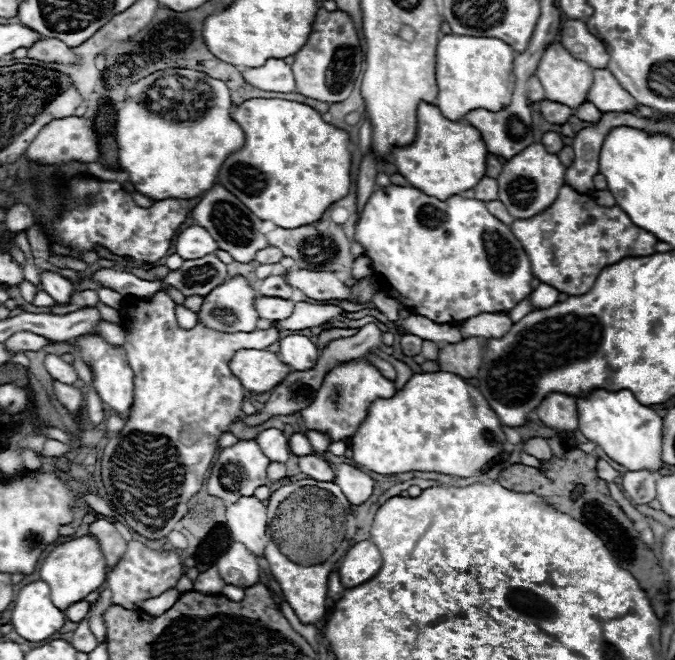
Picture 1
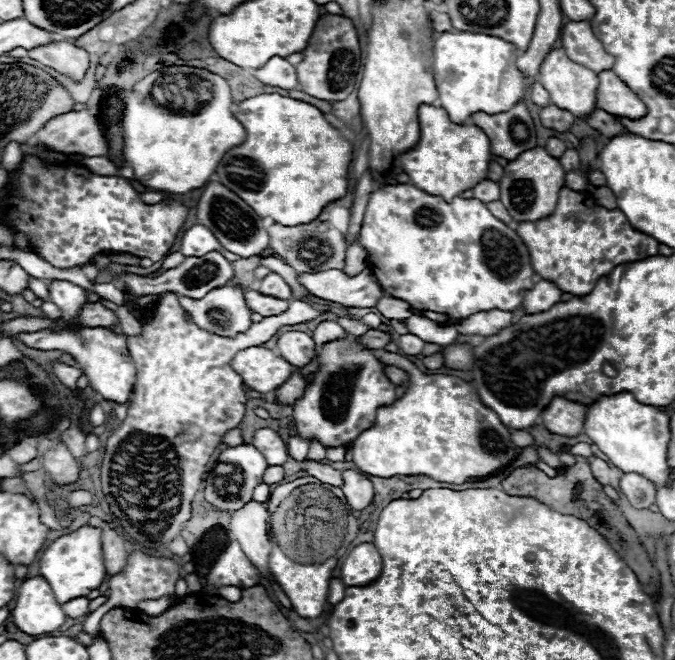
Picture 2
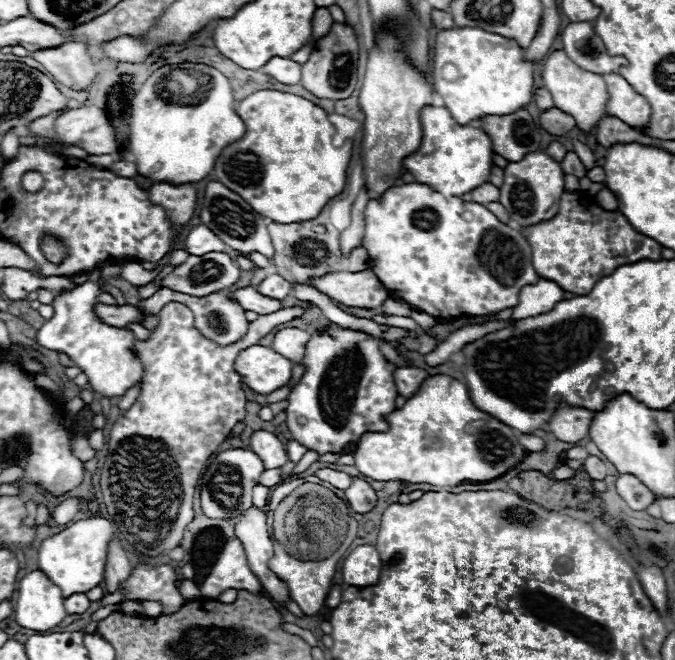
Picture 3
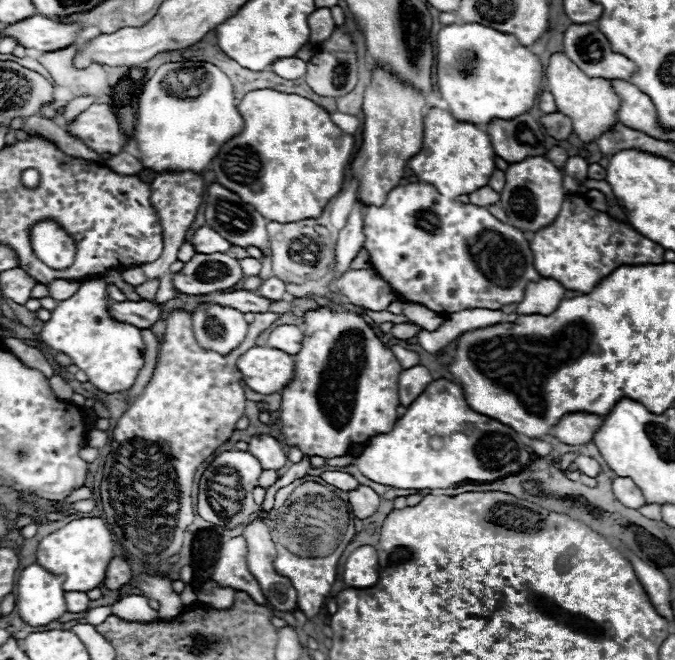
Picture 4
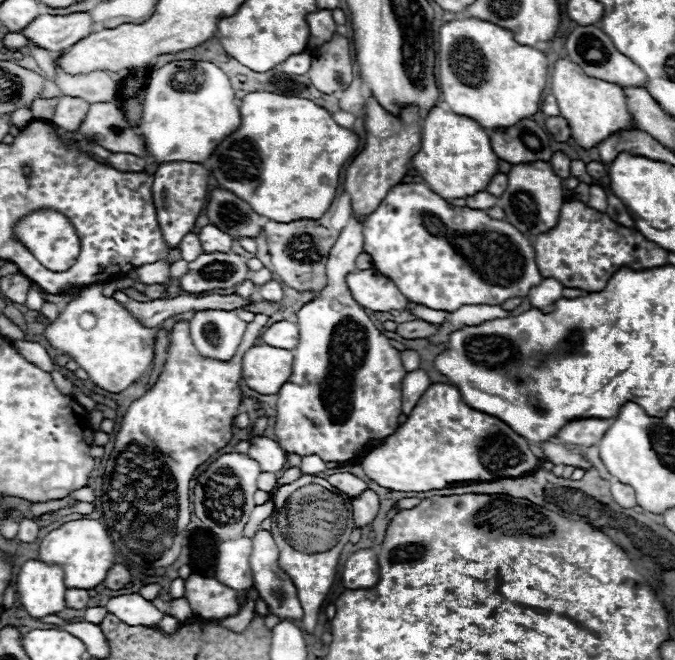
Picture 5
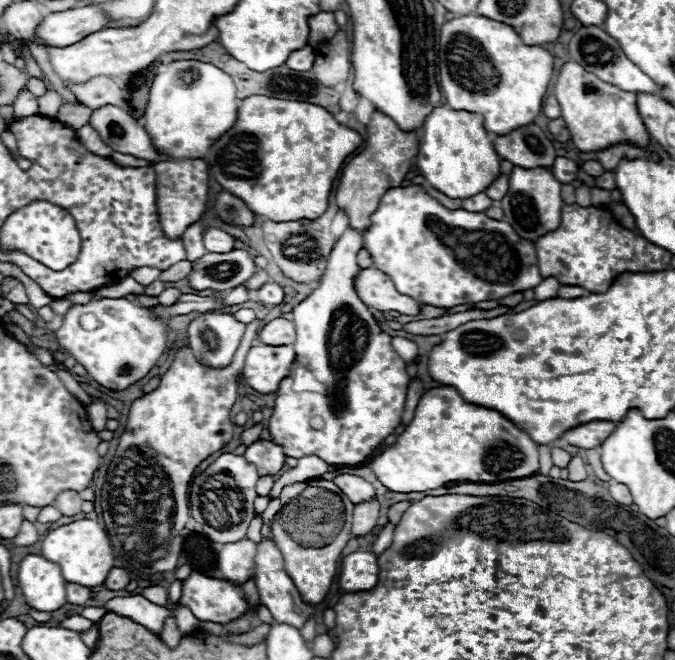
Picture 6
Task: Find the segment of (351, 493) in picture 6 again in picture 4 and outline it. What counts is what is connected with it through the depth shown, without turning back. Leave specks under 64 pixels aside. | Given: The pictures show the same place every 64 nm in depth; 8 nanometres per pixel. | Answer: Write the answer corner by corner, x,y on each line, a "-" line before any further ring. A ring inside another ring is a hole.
322,472
320,478
332,486
340,488
340,490
346,490
346,492
354,490
358,486
358,480
346,472

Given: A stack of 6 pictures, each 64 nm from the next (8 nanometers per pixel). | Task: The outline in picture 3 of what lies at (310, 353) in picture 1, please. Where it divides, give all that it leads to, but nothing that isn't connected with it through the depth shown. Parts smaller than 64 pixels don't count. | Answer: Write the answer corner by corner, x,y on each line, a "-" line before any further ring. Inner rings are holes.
284,328
280,332
276,332
274,336
274,350
278,350
278,354
282,354
284,358
290,358
292,362
302,362
304,352
306,352
306,344
310,340
310,334
306,330
300,328

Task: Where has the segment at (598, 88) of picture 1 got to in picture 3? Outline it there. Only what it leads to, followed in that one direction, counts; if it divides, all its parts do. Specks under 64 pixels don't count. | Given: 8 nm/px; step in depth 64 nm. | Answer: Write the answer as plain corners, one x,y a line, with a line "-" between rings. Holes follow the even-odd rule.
604,74
602,78
608,90
606,112
618,116
632,128
646,126
650,118
650,104
646,102
646,98
642,98
620,74

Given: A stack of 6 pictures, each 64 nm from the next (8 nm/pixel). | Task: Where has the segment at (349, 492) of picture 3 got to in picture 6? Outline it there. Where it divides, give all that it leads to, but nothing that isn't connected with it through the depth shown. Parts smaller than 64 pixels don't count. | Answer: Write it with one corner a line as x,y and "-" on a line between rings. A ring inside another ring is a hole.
376,498
356,504
354,518
352,518
352,534
358,534
358,536
368,534
378,520
378,512
380,512
380,504

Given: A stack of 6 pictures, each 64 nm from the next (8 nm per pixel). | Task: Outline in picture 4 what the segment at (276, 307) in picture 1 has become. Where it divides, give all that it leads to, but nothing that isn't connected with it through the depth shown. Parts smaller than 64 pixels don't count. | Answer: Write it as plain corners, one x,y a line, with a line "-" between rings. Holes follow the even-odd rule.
236,290
236,292
220,292
220,294
212,294
210,296
212,302
224,304
224,306
234,306
236,310
242,312
266,312
270,310
270,300
258,296
256,292
248,292
248,290

